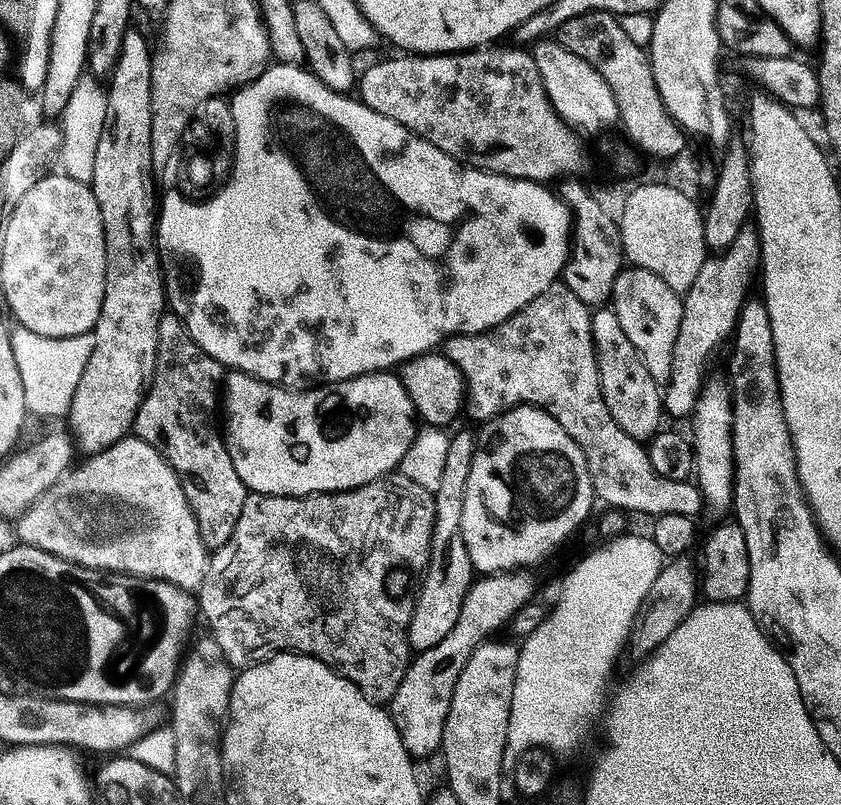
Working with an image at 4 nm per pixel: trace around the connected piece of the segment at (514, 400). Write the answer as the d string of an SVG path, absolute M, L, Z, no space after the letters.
M557 286L549 290L546 294L542 294L544 300L540 298L540 304L531 304L526 306L514 318L510 318L502 326L495 328L493 332L483 332L481 336L453 336L446 344L446 355L453 364L457 366L458 370L462 372L467 384L467 404L466 412L479 422L487 422L495 420L497 416L501 416L504 412L508 412L512 408L521 406L535 406L543 408L544 411L549 412L555 420L567 422L564 424L566 434L570 434L570 438L574 438L574 442L578 442L578 446L584 451L584 457L588 463L588 469L592 475L592 485L596 491L597 501L608 503L607 507L612 510L619 510L625 514L631 512L641 512L644 516L652 516L651 518L659 518L666 514L682 514L683 516L690 516L693 518L699 517L700 511L705 511L706 503L703 491L697 487L695 483L682 481L667 480L660 477L651 465L651 458L649 456L649 449L643 443L634 438L630 438L630 434L626 434L626 430L622 430L622 426L613 424L612 415L604 401L602 394L602 386L600 385L600 371L598 370L598 362L596 361L596 347L594 346L594 338L592 337L592 312L588 305L583 304L578 298L578 294L574 294L571 290L563 286Z

